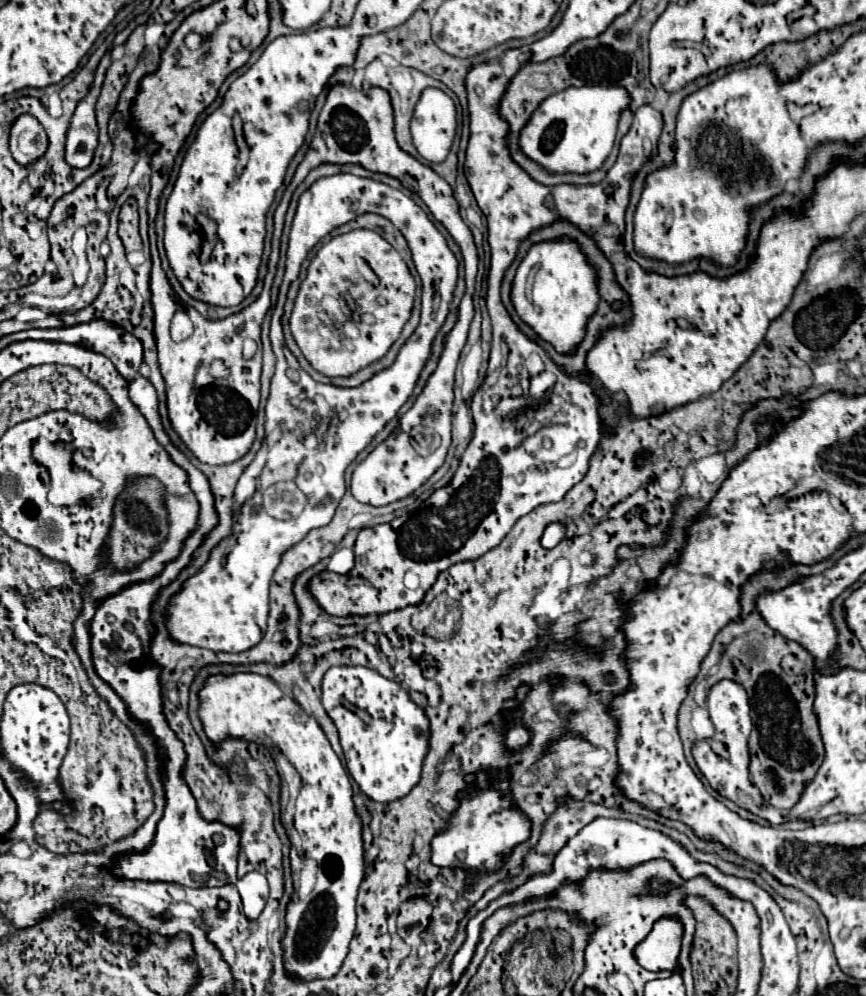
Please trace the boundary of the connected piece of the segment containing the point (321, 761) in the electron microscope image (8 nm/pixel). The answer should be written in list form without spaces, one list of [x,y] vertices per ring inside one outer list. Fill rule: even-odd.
[[[233,674],[233,676],[211,676],[205,682],[205,688],[201,690],[201,706],[199,716],[205,726],[205,734],[219,744],[227,736],[247,738],[247,740],[271,740],[275,746],[289,758],[289,762],[301,772],[303,776],[303,788],[295,800],[295,818],[293,826],[289,830],[291,838],[291,868],[295,878],[295,890],[299,888],[299,870],[303,866],[301,854],[313,858],[317,862],[317,882],[315,888],[305,896],[299,898],[293,896],[293,902],[287,908],[287,934],[283,938],[285,948],[285,970],[289,974],[297,974],[301,978],[331,978],[337,974],[337,970],[343,964],[343,958],[347,956],[347,946],[355,934],[355,900],[359,886],[365,876],[365,858],[363,858],[363,824],[355,810],[353,802],[353,790],[349,776],[329,746],[329,740],[325,738],[319,724],[305,714],[305,710],[295,704],[295,700],[279,688],[275,682],[271,682],[265,676],[259,674]]]

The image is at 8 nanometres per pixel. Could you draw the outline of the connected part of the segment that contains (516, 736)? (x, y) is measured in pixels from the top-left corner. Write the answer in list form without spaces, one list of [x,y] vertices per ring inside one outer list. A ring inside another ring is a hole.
[[[513,726],[509,732],[507,732],[507,746],[509,748],[521,748],[529,742],[529,732],[523,728],[523,726]]]

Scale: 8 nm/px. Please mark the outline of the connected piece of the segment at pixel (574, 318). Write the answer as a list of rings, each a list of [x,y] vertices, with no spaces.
[[[571,240],[535,244],[517,268],[511,300],[521,320],[543,340],[551,342],[559,352],[573,350],[573,346],[581,342],[581,334],[585,334],[587,318],[597,310],[599,294],[595,268],[587,264],[585,256]]]

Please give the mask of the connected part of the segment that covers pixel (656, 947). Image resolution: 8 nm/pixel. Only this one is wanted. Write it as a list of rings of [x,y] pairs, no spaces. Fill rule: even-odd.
[[[673,918],[655,922],[653,932],[637,946],[637,962],[647,970],[677,970],[677,954],[681,944],[681,924]]]

